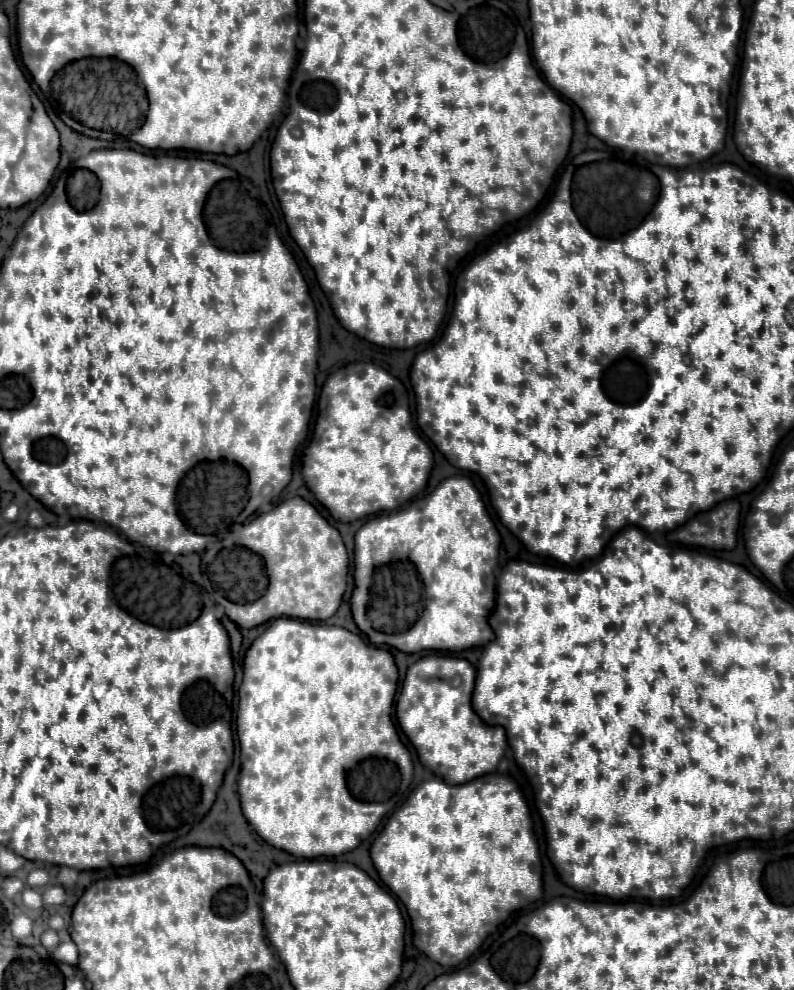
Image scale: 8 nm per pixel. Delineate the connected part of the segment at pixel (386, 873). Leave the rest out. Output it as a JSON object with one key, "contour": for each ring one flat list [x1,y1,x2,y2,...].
{"contour":[[484,775,484,777,478,777,478,779,470,781,470,783,456,785,456,787,450,787,450,785,442,783,440,779,422,783,420,787,416,787,408,795,406,803,398,811,394,811,390,815,384,833,374,841,374,845,370,849,370,857,374,861,374,867,376,867,378,875,380,875,380,879,404,903,404,907,406,907,406,911,410,915,414,947,418,947,432,961,436,961,436,963,440,963,444,967,456,967,462,961,466,961,482,945,482,941,500,923,504,923,510,917,510,913,514,913,518,909,524,909,526,905,530,905,530,903,534,903,536,899,542,897,542,861,540,861,540,855,538,855,538,843,536,843,536,839,532,835,532,821,530,821,528,805,526,805,526,799,524,799,522,791,518,789,518,785,512,779,504,777,504,775]]}

